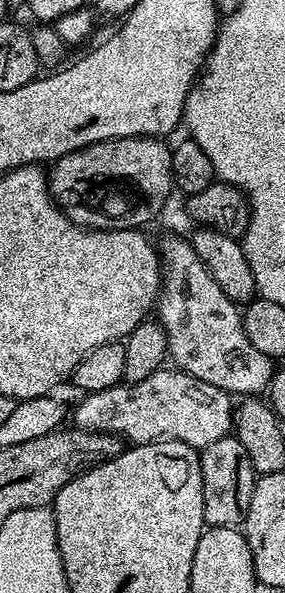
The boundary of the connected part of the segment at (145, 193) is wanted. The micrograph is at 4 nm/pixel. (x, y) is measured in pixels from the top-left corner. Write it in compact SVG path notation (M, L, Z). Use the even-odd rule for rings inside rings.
M121 137L64 155L48 169L50 195L68 219L87 229L137 229L162 213L175 188L171 146L157 137Z

